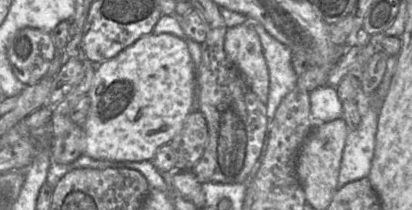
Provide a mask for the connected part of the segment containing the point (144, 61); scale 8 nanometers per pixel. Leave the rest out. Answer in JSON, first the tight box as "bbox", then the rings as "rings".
{"bbox":[82,32,199,161],"rings":[[[151,32],[140,37],[115,57],[96,65],[92,86],[87,95],[90,107],[82,125],[86,135],[84,154],[97,160],[151,161],[157,150],[169,144],[182,129],[187,115],[193,109],[198,110],[199,89],[186,42],[168,33]]]}

